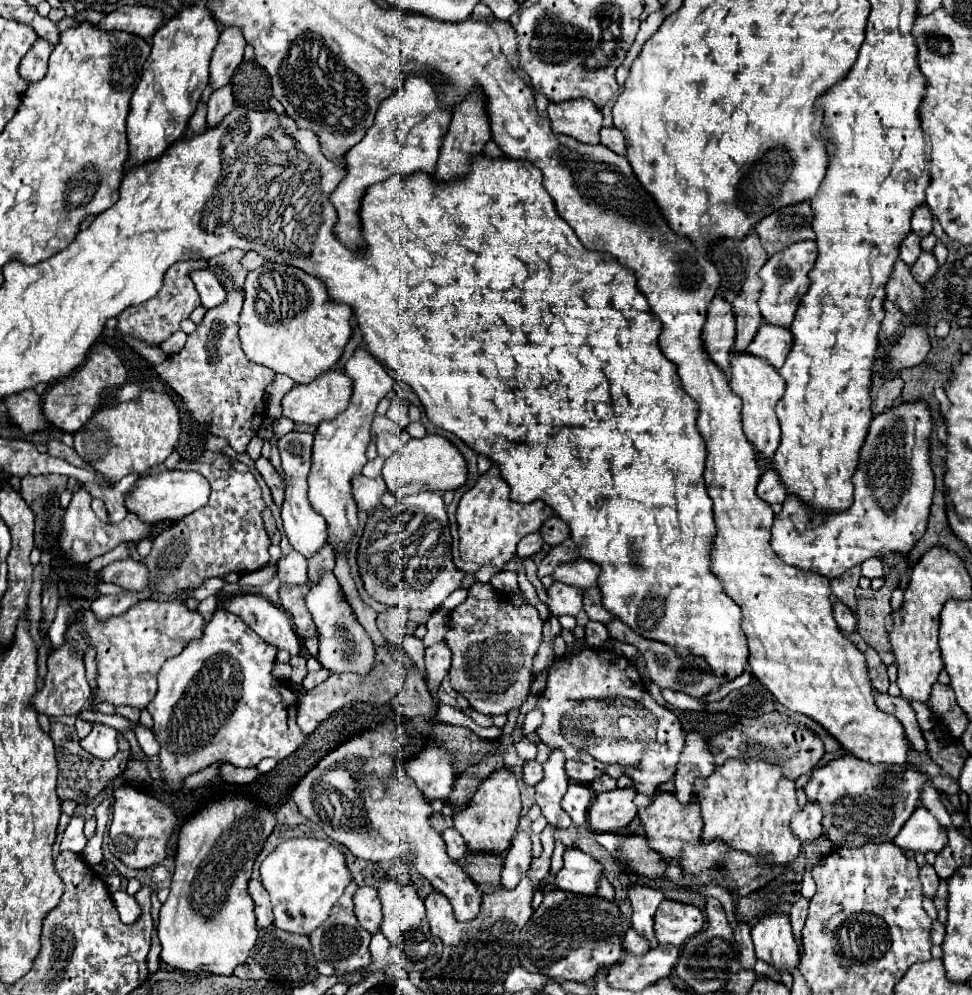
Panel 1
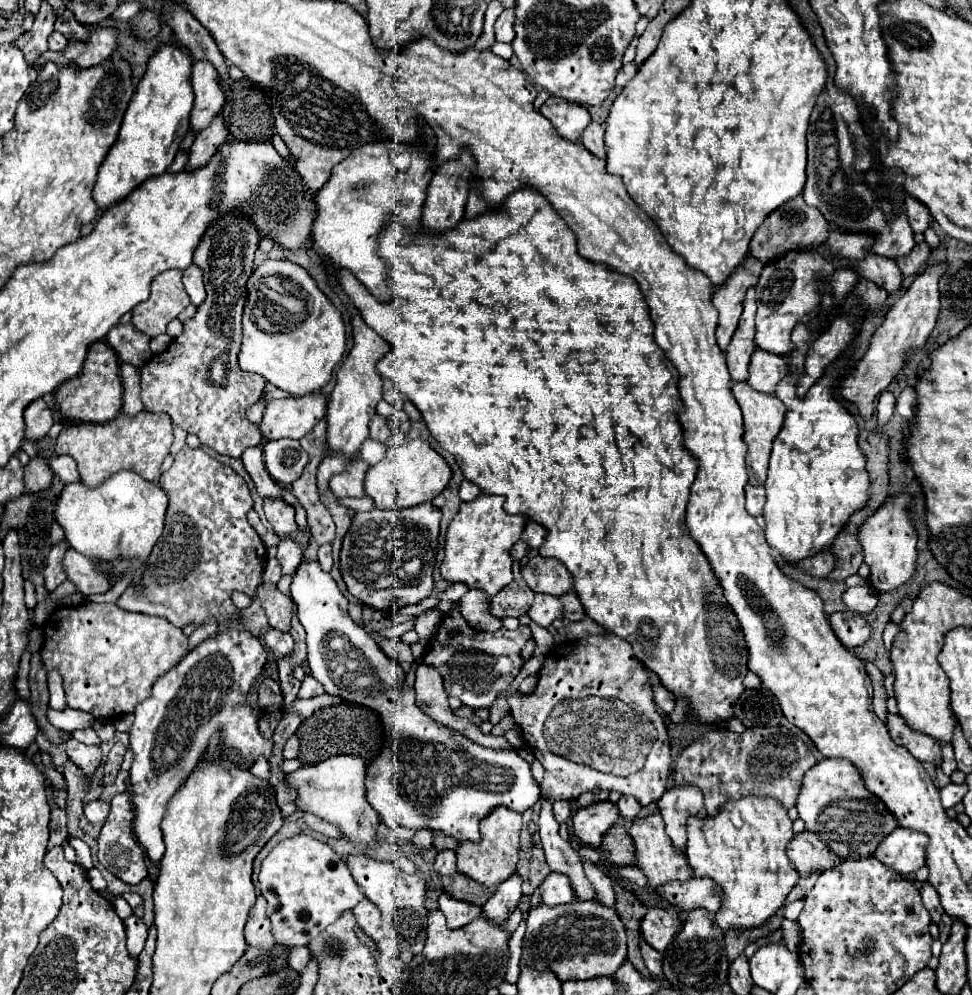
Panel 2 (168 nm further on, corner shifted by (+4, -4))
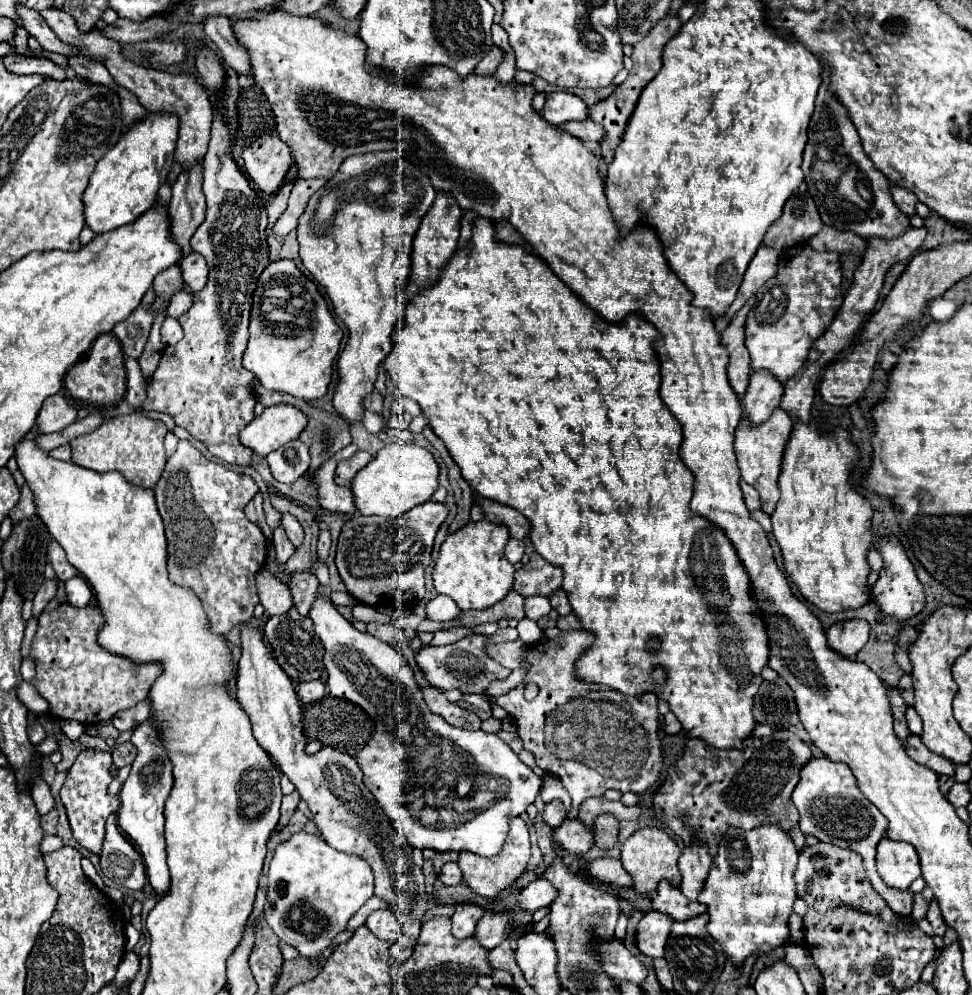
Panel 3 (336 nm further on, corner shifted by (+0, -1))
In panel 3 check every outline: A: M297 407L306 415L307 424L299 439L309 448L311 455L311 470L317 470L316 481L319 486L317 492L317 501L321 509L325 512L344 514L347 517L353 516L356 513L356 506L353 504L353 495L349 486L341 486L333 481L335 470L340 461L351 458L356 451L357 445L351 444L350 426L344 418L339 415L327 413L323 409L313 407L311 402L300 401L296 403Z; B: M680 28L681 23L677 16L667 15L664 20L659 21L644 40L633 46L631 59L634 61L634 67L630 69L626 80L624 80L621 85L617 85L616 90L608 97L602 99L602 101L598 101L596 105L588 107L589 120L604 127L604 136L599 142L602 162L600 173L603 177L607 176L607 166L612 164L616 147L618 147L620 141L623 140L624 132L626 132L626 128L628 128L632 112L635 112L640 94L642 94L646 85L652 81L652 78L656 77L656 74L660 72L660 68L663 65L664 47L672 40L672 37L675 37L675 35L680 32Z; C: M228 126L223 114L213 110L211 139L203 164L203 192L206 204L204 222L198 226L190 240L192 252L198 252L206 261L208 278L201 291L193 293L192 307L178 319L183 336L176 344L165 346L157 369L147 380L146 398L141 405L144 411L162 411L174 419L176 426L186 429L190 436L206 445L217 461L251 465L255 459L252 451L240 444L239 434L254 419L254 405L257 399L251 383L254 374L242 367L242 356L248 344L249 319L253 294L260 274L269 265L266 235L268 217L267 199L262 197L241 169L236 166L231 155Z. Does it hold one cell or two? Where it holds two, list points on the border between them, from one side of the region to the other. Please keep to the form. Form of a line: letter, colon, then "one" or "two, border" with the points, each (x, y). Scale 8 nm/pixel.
A: two, border (350, 444), (348, 443), (328, 457), (317, 469)
B: one
C: one

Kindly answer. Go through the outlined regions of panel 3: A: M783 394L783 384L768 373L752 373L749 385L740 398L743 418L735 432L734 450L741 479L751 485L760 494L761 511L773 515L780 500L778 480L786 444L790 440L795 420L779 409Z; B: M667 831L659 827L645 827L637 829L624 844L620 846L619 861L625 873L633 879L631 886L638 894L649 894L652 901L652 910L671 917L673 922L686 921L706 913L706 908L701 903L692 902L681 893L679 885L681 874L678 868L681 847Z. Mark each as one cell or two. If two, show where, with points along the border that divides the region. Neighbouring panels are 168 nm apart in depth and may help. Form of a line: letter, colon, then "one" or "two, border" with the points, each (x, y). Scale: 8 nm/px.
A: two, border (778, 408), (761, 424), (750, 425), (743, 418)
B: two, border (678, 887), (663, 879), (649, 894)

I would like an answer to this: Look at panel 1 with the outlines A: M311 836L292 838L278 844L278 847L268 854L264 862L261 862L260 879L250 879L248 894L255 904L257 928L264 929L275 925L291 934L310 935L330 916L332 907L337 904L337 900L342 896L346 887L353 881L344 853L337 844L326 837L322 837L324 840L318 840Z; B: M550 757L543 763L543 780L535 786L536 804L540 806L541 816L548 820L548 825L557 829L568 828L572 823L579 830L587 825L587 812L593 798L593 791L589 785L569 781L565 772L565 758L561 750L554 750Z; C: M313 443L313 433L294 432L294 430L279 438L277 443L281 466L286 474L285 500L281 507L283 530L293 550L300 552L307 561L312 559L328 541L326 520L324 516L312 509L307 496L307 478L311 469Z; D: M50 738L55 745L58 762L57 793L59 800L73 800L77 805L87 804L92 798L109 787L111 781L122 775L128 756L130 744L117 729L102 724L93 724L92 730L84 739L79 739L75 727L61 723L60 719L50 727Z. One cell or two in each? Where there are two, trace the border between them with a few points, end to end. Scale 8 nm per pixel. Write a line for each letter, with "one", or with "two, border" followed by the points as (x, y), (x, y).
A: two, border (260, 878), (272, 906), (273, 924)
B: two, border (570, 782), (561, 798), (560, 804), (563, 811), (573, 822)
C: one
D: two, border (119, 733), (117, 750), (105, 759), (86, 751), (79, 744), (81, 739)

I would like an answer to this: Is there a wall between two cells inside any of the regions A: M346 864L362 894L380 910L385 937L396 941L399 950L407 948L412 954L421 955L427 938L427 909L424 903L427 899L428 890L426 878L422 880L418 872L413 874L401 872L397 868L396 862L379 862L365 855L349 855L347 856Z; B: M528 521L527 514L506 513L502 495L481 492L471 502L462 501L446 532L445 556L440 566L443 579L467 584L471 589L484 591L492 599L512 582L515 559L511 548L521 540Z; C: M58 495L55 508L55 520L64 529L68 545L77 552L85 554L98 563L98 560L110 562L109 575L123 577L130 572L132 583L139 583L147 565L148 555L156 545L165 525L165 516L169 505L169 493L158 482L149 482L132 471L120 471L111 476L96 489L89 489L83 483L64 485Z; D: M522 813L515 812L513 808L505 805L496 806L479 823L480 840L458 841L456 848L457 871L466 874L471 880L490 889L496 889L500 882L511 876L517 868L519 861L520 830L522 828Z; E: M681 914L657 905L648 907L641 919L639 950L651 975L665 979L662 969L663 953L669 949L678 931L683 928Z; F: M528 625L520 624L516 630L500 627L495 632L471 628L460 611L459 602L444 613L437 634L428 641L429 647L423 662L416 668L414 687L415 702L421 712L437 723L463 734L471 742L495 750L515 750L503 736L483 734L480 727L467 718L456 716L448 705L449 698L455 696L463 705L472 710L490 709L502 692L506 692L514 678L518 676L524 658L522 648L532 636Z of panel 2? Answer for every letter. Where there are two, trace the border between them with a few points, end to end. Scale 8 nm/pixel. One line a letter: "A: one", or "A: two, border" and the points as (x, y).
A: one
B: one
C: one
D: one
E: two, border (640, 931), (643, 939), (662, 953)
F: two, border (423, 661), (433, 665), (438, 670), (442, 679), (443, 690), (447, 697)

